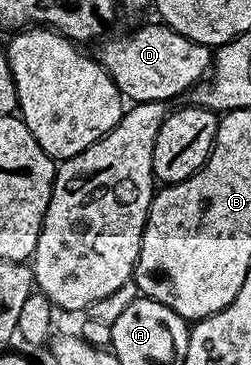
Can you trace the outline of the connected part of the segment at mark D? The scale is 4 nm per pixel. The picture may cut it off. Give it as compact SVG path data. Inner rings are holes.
M163 24L144 26L133 34L111 38L103 43L105 46L101 48L100 54L98 53L98 61L114 80L121 95L132 104L171 103L172 98L179 94L180 97L187 95L188 91L211 71L214 61L213 47L198 44Z

